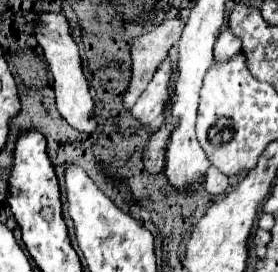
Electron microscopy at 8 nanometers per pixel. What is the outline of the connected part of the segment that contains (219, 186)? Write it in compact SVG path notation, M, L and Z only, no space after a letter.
M210 167L208 173L206 173L204 185L206 185L206 191L208 191L208 193L212 193L212 195L222 195L222 193L228 189L230 181L228 181L228 177L226 177L224 173L220 173L216 167Z

